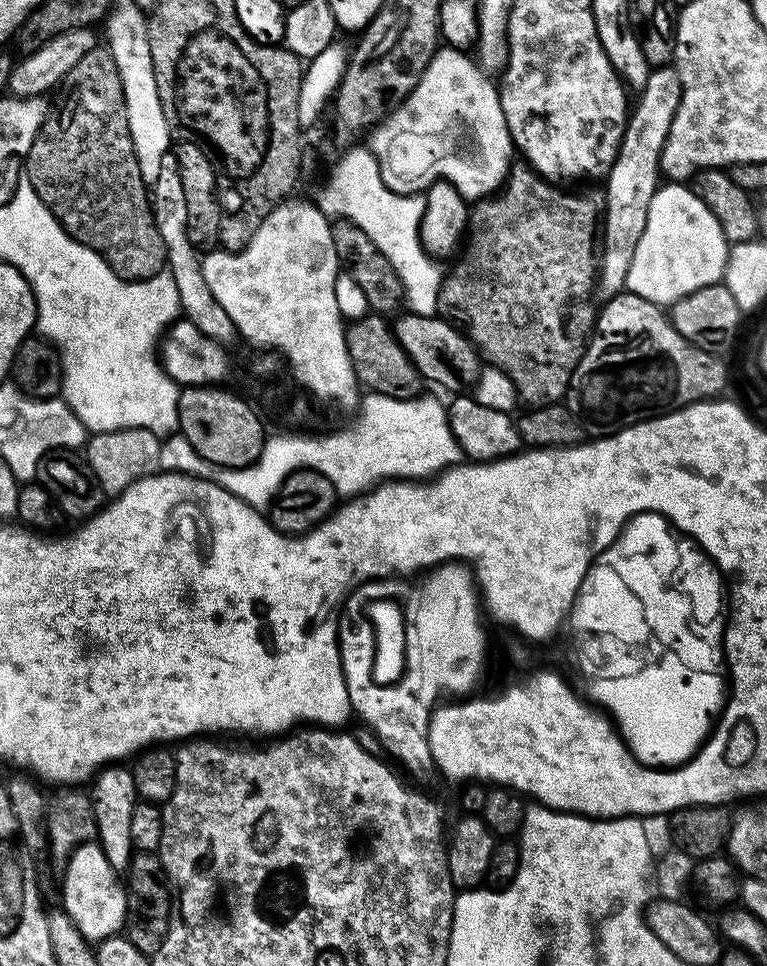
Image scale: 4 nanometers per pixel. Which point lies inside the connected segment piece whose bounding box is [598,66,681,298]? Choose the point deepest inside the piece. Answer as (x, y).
(634, 177)

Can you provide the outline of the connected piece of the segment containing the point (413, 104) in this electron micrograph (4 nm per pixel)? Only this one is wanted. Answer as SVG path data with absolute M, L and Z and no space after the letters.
M422 74L410 95L372 129L376 134L376 148L380 148L380 156L388 156L388 148L392 148L392 160L376 161L379 183L384 183L389 193L398 196L415 196L437 182L447 182L460 191L465 201L477 202L491 197L505 183L514 164L512 136L508 133L504 115L496 112L498 104L492 104L492 96L488 96L488 92L468 92L472 112L468 112L468 108L460 108L460 104L444 108L444 104L436 104L436 100L444 100L444 96L436 96L436 84L428 84L428 76Z

